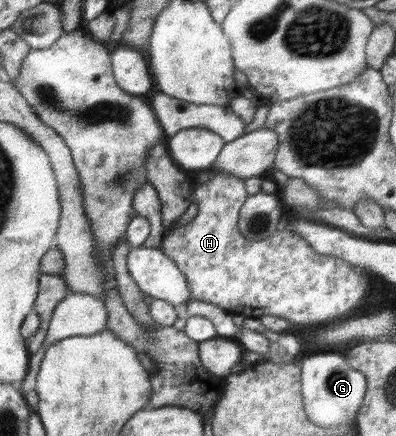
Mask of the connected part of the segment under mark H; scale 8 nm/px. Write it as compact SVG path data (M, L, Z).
M214 173L203 183L195 184L191 193L192 202L197 203L197 215L189 224L173 225L164 232L160 248L164 255L186 276L191 295L197 301L211 303L232 315L261 319L264 316L282 318L291 325L317 325L336 322L349 315L365 300L369 290L369 279L360 267L353 266L339 257L331 257L314 251L310 244L289 225L284 230L276 230L264 240L247 240L239 232L239 213L248 198L244 180L235 175Z

